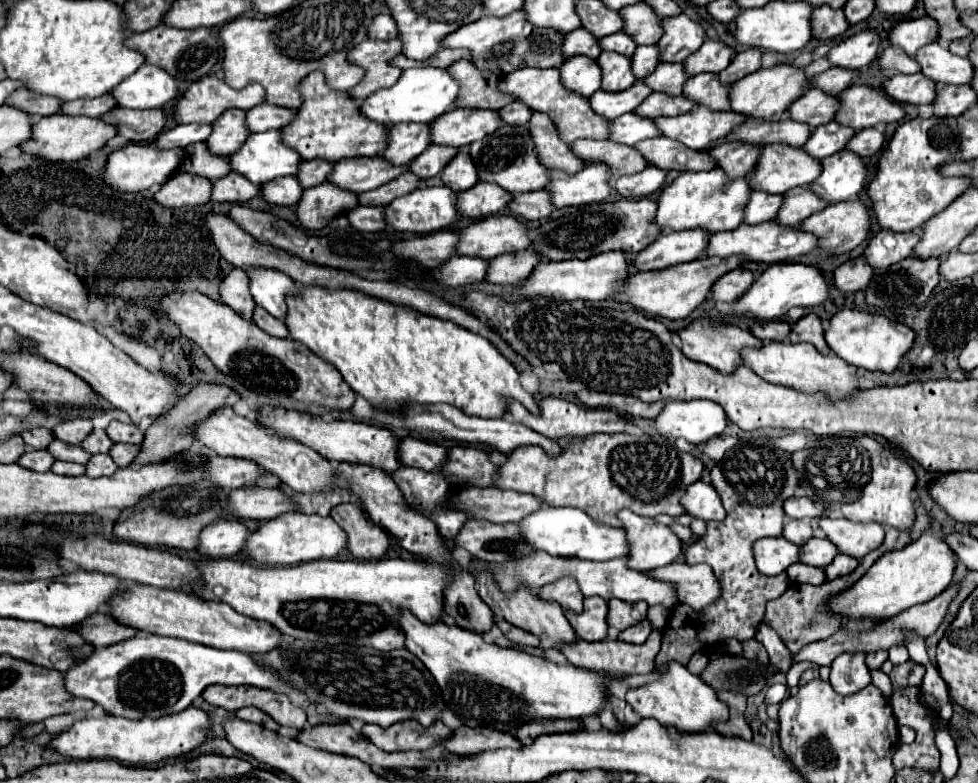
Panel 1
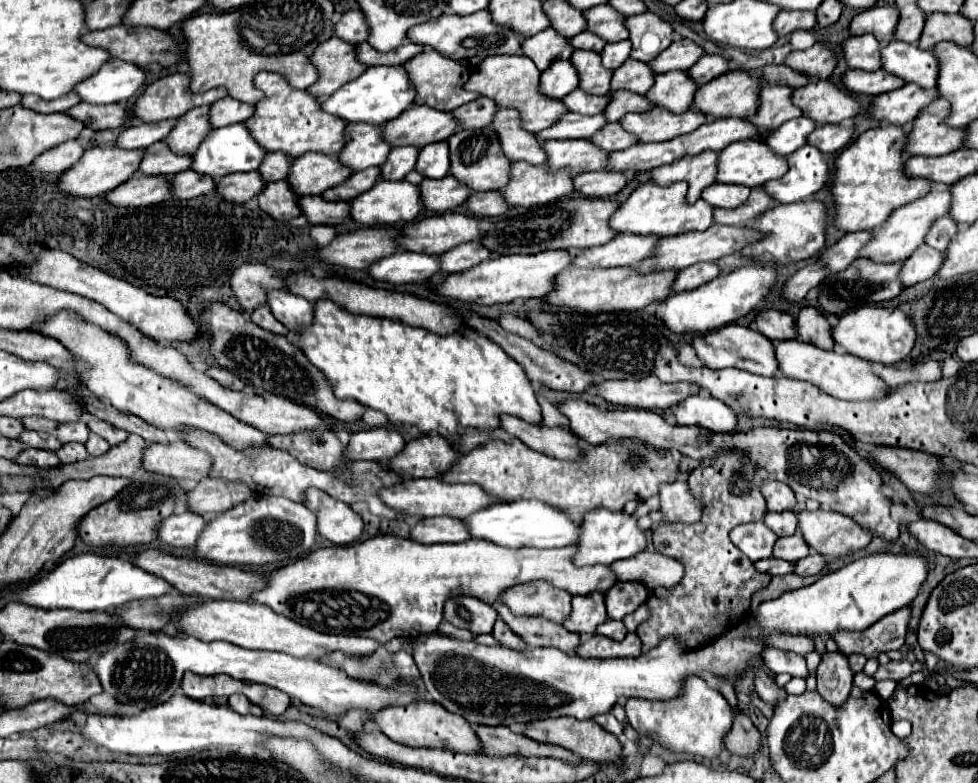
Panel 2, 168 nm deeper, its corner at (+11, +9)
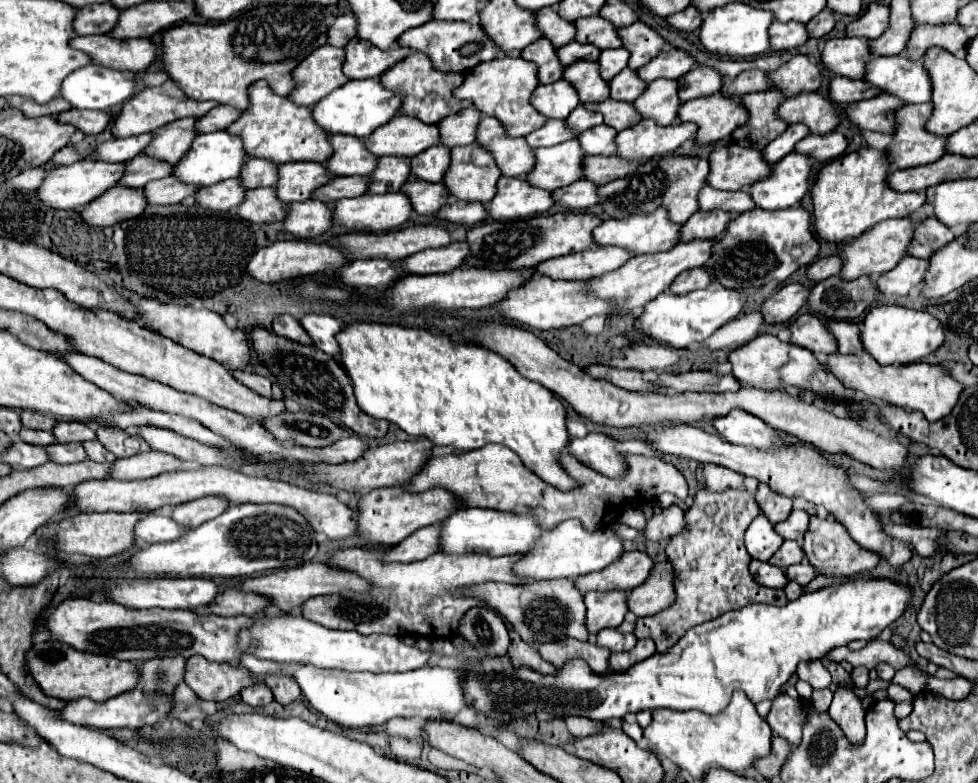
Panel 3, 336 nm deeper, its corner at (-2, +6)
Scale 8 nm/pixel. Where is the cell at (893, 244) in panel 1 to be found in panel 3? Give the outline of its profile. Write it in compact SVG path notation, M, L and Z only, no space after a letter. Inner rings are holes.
M834 254L834 256L828 256L828 258L822 258L822 260L816 260L814 264L808 266L806 270L806 276L812 280L812 282L822 282L830 276L836 276L838 270L842 266L842 260Z

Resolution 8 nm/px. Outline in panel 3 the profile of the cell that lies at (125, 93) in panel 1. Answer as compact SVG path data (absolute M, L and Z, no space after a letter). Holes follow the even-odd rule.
M88 64L64 78L60 96L72 104L72 108L110 110L120 106L134 94L134 78L130 72Z

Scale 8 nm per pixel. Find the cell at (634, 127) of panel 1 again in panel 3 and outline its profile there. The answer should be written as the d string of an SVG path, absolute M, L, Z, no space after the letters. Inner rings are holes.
M546 120L544 128L530 132L524 140L528 142L530 148L538 148L538 146L556 146L556 144L572 140L572 138L574 138L574 134L566 128L564 120Z

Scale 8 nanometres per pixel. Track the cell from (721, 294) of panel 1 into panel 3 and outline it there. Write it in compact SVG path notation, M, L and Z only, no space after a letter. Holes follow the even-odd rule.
M694 268L688 272L682 272L680 276L676 276L672 288L668 288L672 294L688 294L694 290L702 290L710 284L710 276L702 270L702 268Z

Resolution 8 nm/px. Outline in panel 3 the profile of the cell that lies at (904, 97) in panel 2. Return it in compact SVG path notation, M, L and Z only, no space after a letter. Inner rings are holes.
M878 94L870 100L860 100L854 104L848 104L846 116L852 126L860 128L862 132L892 132L894 130L894 110L902 106L894 96Z

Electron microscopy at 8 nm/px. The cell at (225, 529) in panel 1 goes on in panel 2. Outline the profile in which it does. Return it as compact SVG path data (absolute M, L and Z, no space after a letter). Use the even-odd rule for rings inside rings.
M181 511L177 515L167 517L159 525L159 539L173 545L173 547L191 547L195 545L195 537L203 531L207 519L199 517L191 511Z

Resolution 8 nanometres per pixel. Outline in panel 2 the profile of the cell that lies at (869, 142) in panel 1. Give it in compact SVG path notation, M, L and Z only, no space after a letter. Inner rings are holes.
M819 125L809 137L807 143L815 145L823 153L839 153L853 141L853 127L841 125Z

